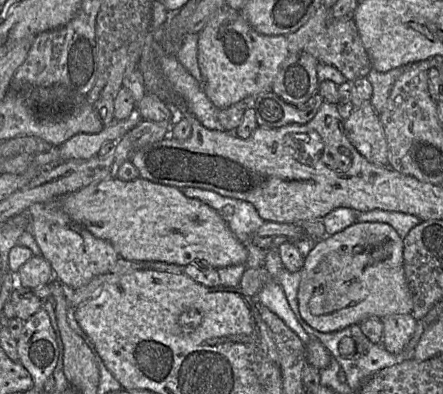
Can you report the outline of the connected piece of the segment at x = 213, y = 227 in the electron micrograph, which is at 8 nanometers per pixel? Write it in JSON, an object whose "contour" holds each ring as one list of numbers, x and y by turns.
{"contour":[[140,176,132,181,118,178,92,183,57,199,62,210,95,237,109,241,119,256,129,261,164,262,186,267,206,264,221,268,245,265,248,250,229,229,223,217,198,199,186,197,181,189,154,183]]}

